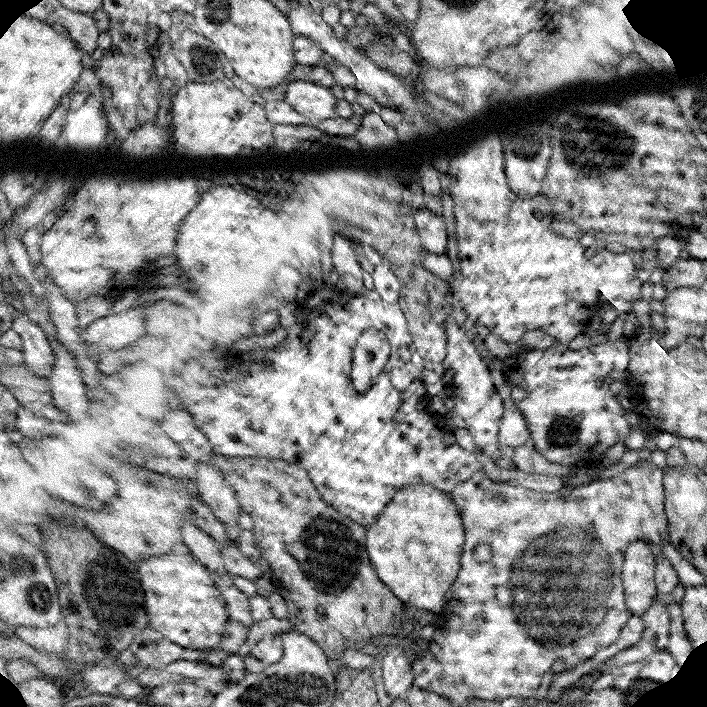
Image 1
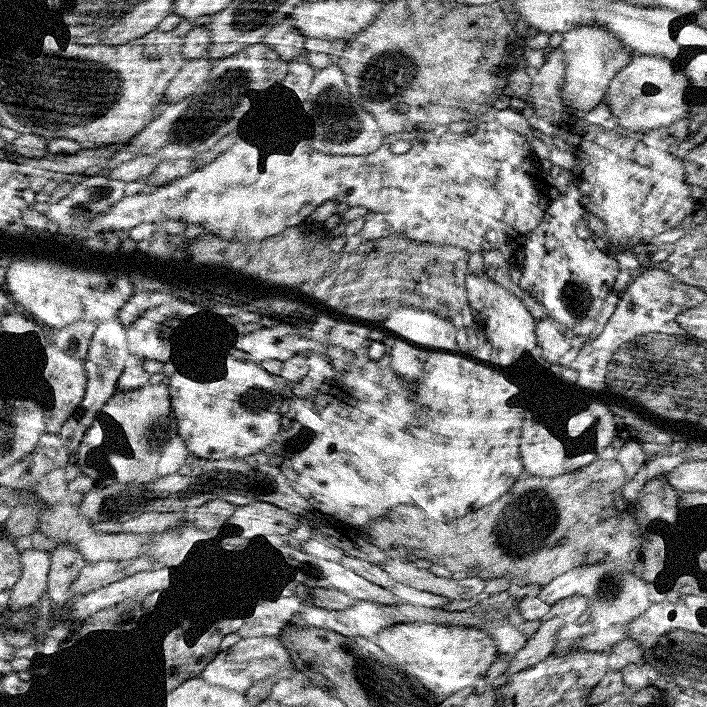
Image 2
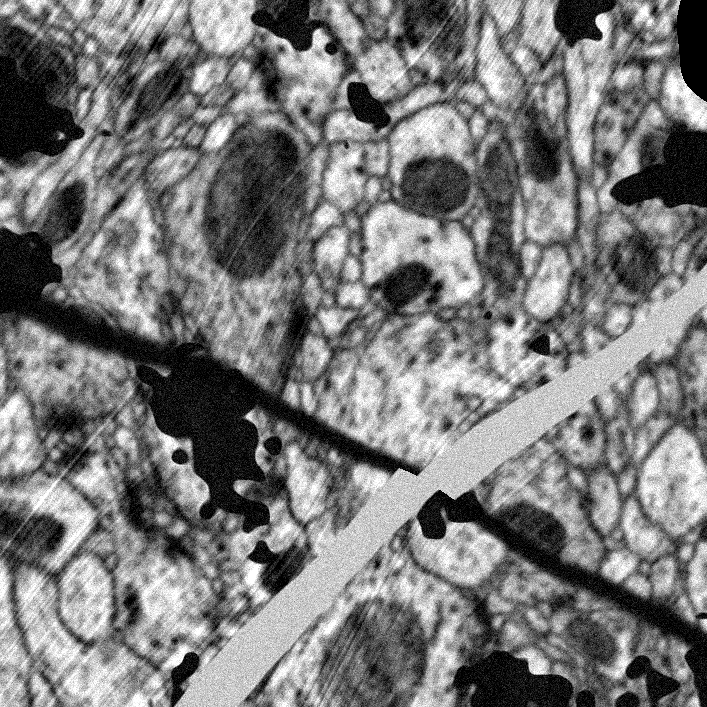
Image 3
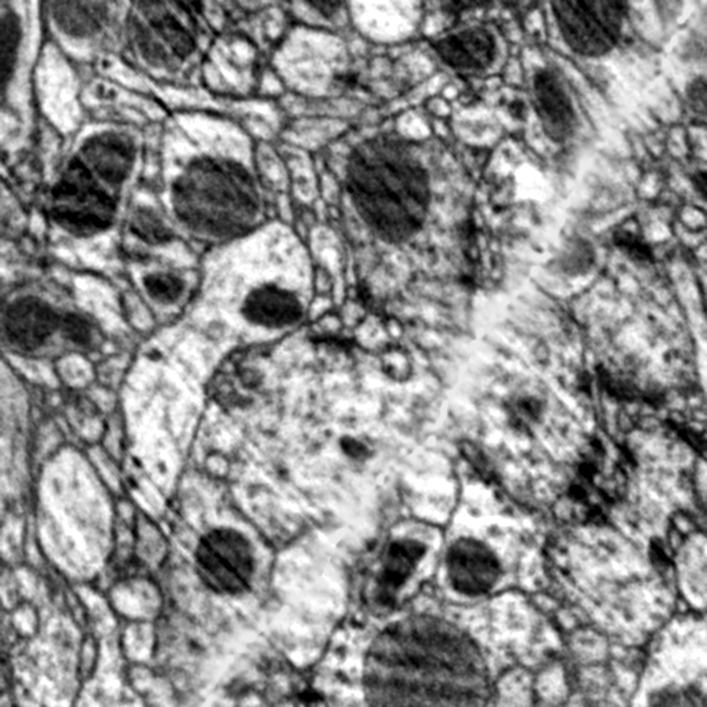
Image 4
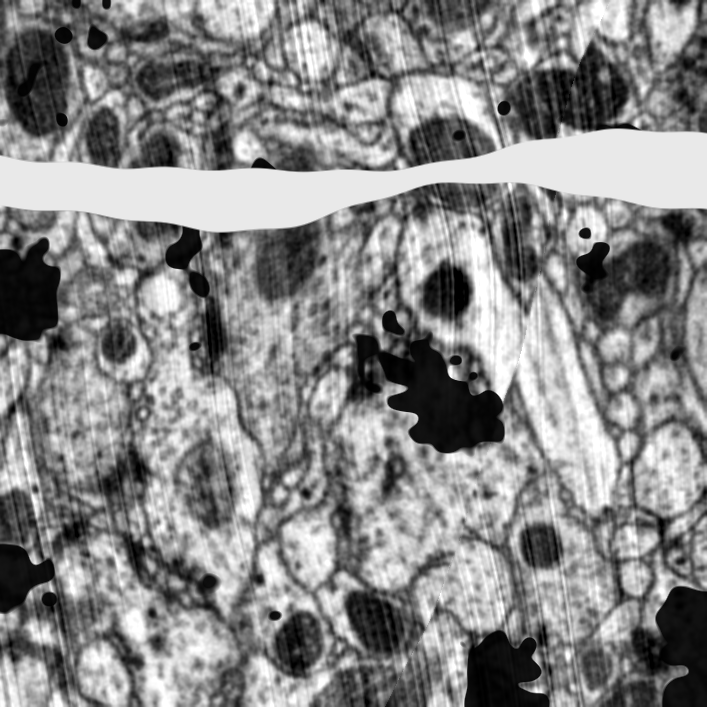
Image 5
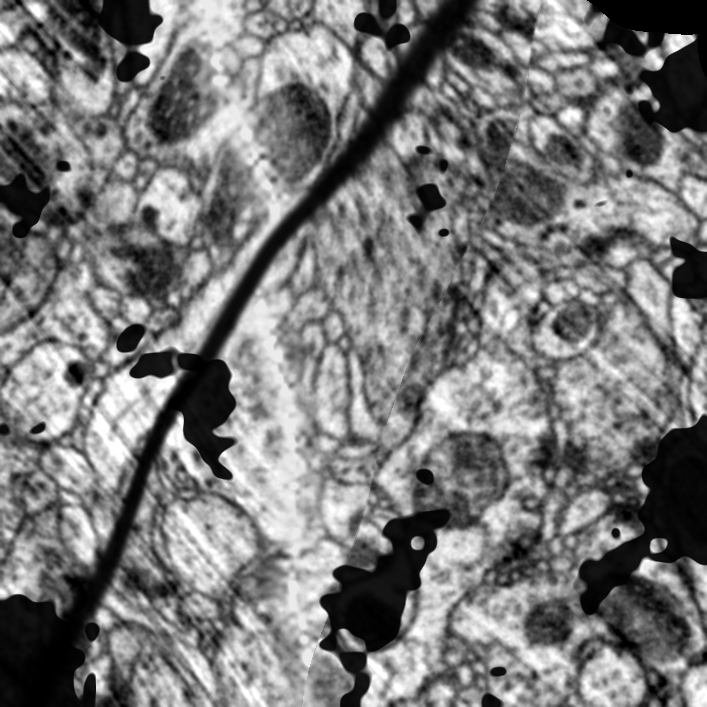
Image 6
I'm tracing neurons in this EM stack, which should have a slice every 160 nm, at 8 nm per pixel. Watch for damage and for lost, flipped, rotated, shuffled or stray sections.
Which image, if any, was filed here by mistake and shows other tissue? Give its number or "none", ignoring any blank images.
none

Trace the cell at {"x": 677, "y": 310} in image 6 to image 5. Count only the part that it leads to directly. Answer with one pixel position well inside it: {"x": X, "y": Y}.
{"x": 13, "y": 371}

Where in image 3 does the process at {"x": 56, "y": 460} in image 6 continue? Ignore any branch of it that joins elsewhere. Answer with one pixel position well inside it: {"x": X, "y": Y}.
{"x": 620, "y": 565}

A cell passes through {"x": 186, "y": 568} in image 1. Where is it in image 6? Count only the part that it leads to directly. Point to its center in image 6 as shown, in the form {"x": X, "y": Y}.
{"x": 40, "y": 395}

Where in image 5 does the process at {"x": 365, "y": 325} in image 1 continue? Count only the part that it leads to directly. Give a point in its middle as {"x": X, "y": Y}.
{"x": 454, "y": 507}

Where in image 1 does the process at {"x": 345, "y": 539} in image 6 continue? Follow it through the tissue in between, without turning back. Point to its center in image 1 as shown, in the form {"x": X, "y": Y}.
{"x": 466, "y": 377}

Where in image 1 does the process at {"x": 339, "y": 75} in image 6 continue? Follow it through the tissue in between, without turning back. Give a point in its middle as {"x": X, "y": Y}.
{"x": 107, "y": 241}

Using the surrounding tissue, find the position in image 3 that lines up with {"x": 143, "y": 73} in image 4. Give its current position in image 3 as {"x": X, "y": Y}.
{"x": 469, "y": 58}

